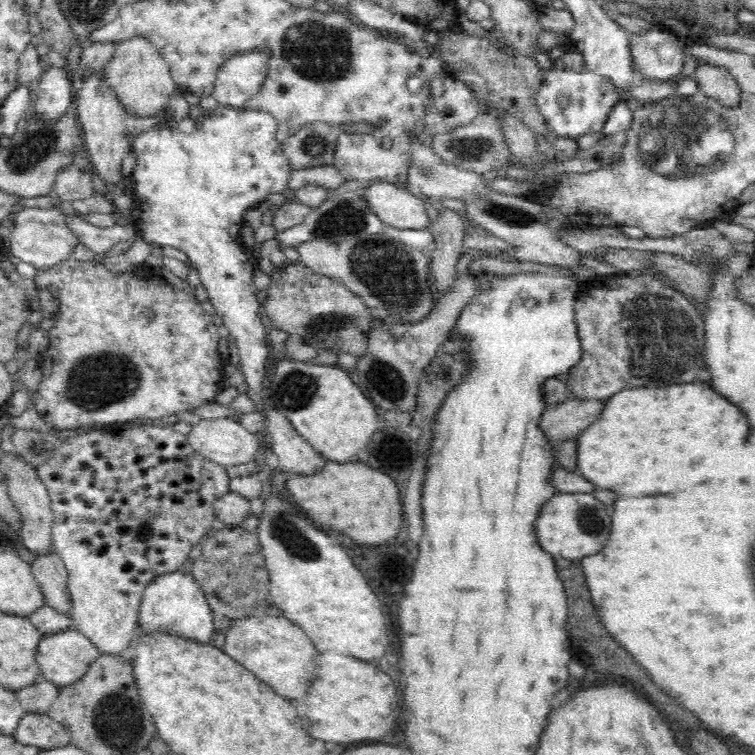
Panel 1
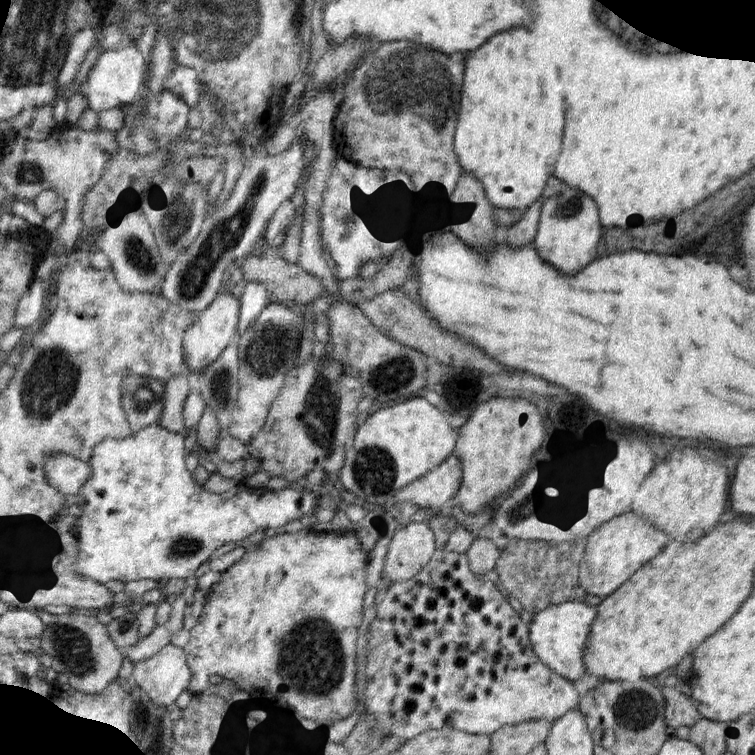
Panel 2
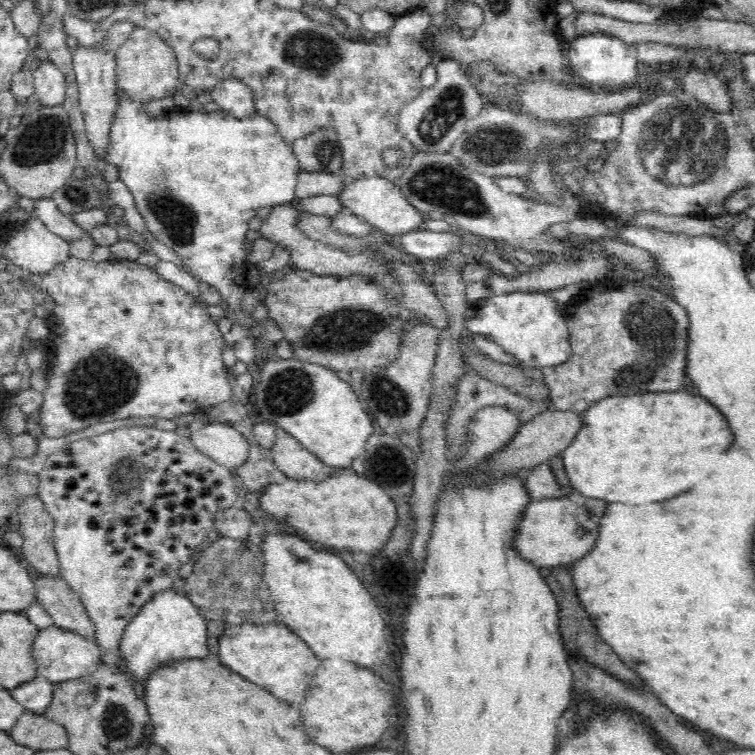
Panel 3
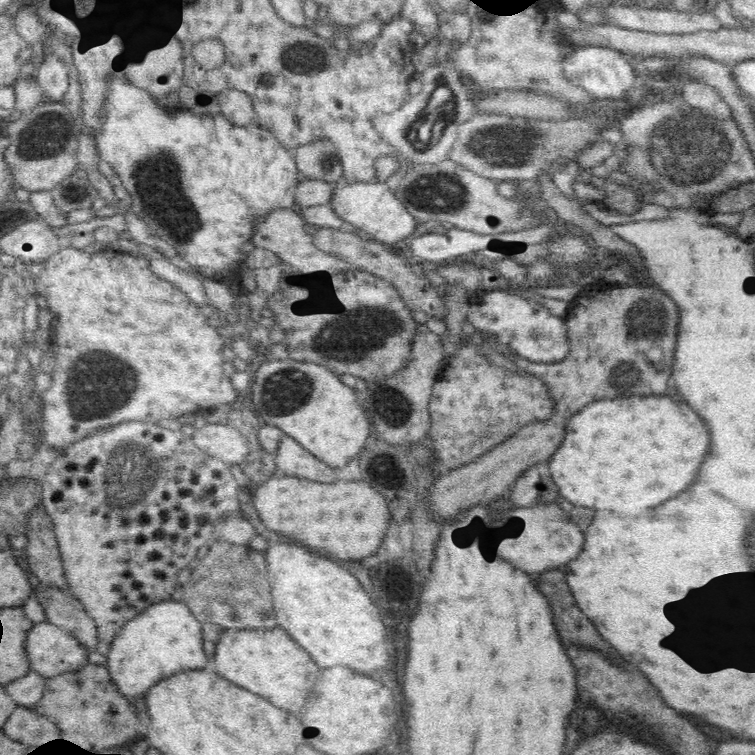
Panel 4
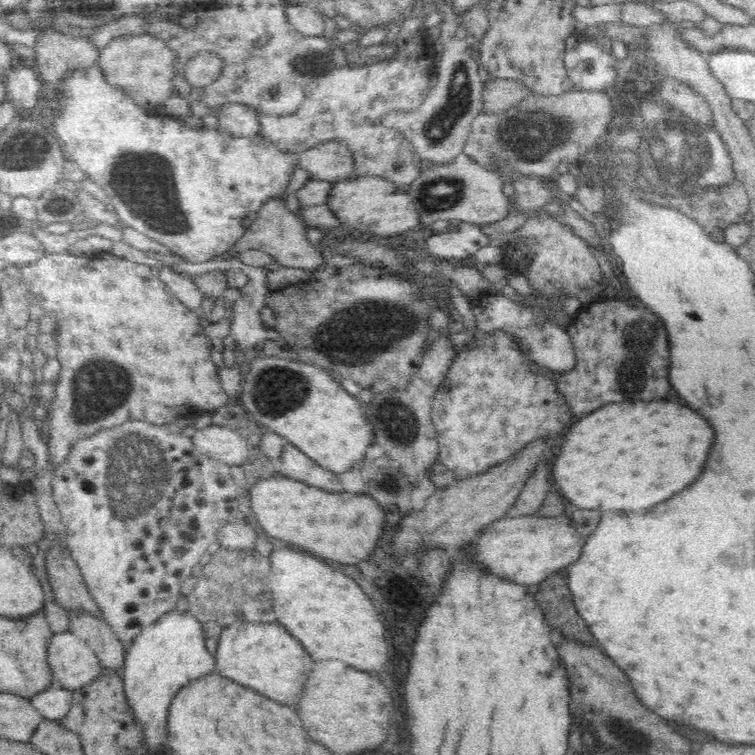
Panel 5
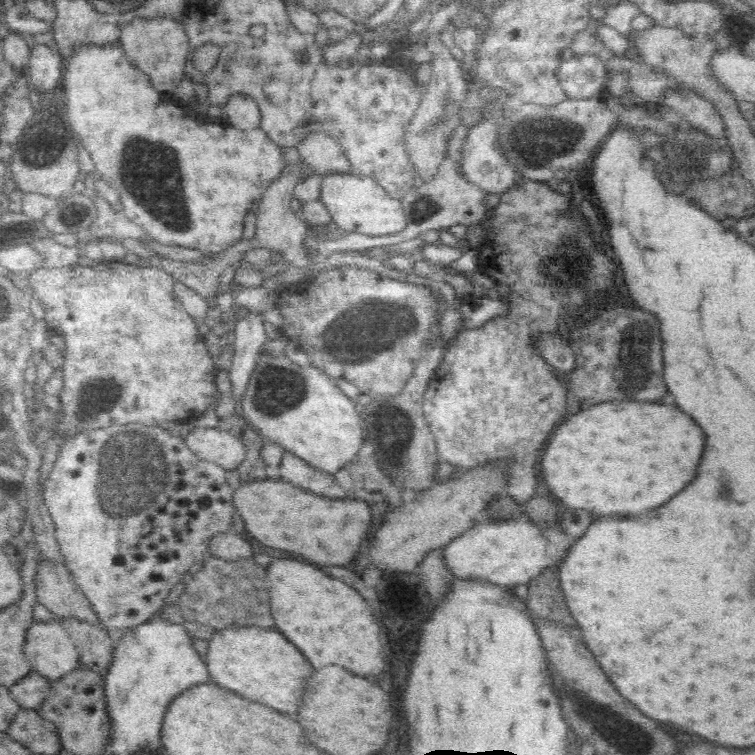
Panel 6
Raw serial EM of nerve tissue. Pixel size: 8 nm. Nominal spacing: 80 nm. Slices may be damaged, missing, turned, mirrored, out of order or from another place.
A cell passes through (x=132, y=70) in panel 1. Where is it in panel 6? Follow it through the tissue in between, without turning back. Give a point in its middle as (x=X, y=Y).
(x=159, y=47)

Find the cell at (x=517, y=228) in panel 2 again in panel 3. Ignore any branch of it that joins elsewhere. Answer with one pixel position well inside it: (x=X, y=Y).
(x=540, y=483)

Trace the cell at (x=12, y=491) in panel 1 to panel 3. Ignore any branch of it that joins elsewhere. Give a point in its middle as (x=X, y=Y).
(x=37, y=526)

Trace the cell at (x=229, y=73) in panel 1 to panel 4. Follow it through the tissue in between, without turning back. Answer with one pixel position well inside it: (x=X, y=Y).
(x=237, y=107)

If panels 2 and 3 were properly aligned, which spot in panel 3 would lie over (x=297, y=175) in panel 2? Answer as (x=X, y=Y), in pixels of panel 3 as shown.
(x=545, y=256)

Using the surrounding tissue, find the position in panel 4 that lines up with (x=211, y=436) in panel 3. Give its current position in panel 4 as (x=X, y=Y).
(x=213, y=433)

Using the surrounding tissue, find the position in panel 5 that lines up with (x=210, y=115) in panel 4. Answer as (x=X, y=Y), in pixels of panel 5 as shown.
(x=203, y=124)

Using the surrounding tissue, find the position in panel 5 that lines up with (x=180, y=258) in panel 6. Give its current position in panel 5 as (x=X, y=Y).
(x=170, y=256)

